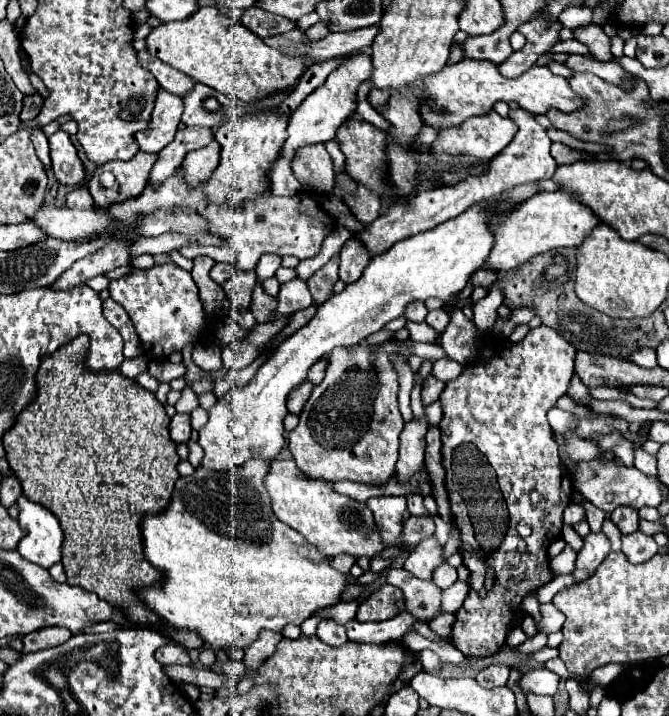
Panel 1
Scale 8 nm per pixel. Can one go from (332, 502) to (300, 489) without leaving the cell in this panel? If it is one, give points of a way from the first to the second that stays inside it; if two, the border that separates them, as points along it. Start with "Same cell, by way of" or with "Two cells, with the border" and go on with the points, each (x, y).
Same cell, by way of (312, 506)

